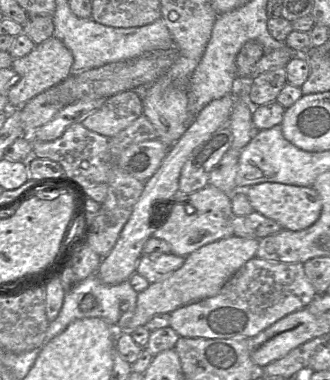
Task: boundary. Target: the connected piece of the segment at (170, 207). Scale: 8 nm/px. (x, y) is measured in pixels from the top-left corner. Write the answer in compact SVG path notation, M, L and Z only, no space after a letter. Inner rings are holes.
M208 184L192 194L178 194L172 204L158 204L152 210L152 237L166 241L171 247L171 254L186 257L198 248L223 238L233 236L231 195Z

